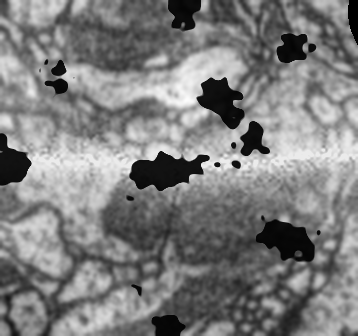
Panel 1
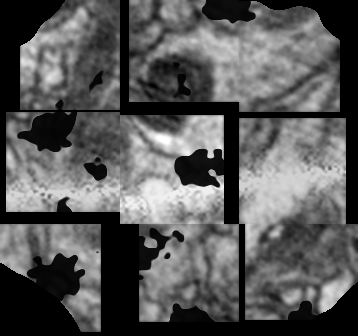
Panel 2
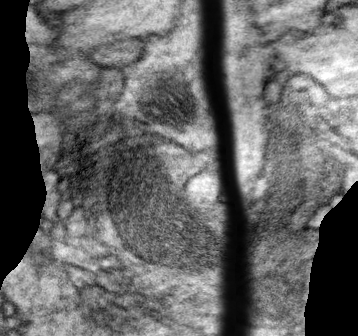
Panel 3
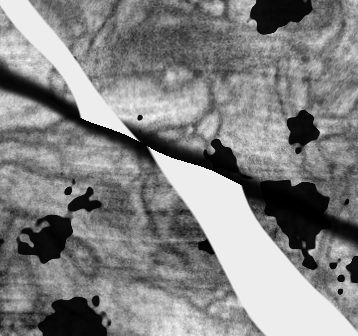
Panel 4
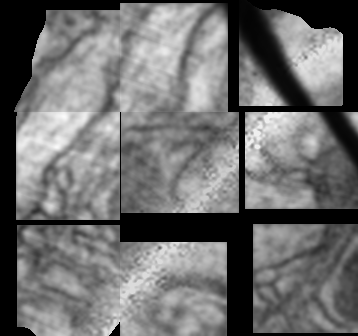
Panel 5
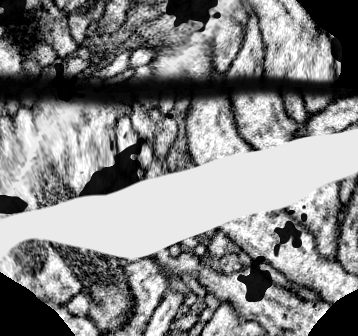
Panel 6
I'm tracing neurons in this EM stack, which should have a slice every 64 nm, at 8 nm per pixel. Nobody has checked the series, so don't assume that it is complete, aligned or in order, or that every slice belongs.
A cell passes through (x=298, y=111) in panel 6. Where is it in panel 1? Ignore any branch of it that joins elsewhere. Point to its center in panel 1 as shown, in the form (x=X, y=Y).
(x=93, y=276)

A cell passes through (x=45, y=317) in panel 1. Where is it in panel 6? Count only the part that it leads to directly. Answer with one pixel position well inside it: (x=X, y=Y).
(x=346, y=109)

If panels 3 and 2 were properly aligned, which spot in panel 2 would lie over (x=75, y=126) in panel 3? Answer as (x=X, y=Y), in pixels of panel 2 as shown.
(x=104, y=50)

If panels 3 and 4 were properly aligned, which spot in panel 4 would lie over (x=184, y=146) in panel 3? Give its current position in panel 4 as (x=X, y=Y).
(x=144, y=183)

